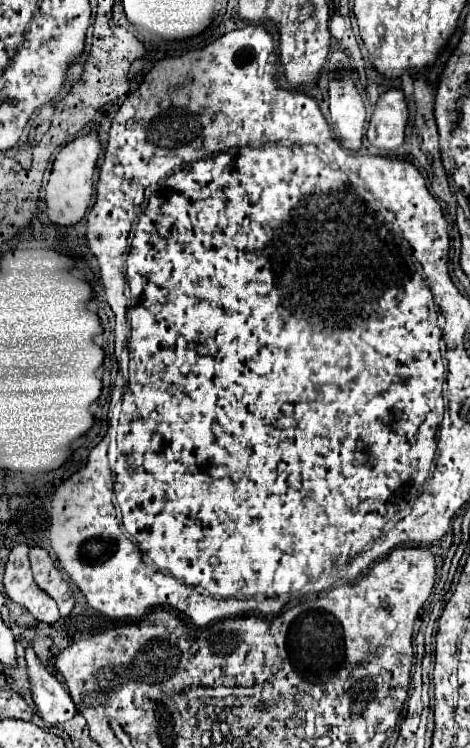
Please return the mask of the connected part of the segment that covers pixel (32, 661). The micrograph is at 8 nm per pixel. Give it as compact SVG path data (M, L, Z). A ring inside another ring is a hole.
M32 646L26 648L26 662L28 662L30 692L38 716L48 726L58 726L74 718L76 706L70 700L70 694L66 692L64 684L58 682L58 678L52 672L48 672L46 666L36 658Z

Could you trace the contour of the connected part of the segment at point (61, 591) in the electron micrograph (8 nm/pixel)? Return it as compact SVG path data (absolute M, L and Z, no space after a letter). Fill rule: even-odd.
M32 548L30 550L30 562L32 562L32 574L34 582L50 596L56 600L60 608L60 616L68 616L70 610L74 608L74 594L70 590L70 584L64 580L60 570L54 566L50 560L48 552L44 548Z

